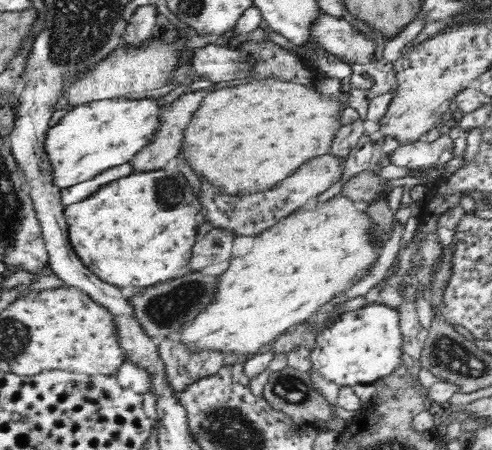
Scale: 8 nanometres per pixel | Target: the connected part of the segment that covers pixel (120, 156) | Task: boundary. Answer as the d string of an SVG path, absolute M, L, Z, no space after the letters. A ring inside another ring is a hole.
M119 97L88 103L68 111L54 127L50 127L47 134L46 150L55 170L55 185L64 188L68 185L76 185L98 173L130 161L132 155L136 155L140 149L144 150L144 147L150 143L150 139L154 139L154 135L161 131L164 107L166 106L158 98L126 99Z

